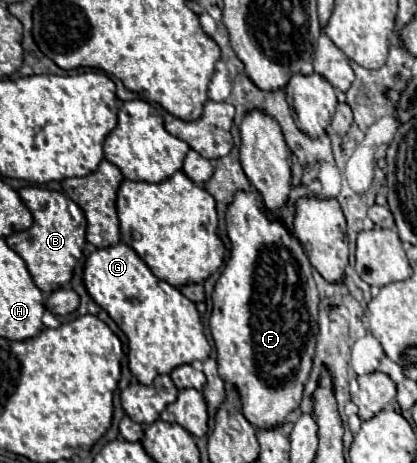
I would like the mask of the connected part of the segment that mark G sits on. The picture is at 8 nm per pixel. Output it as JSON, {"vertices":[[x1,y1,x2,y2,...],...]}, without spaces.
{"vertices":[[126,243,96,249,84,265,84,283,90,297,118,323,128,337,128,359,132,375,150,385,158,375,178,365,206,361,210,343,196,305,176,287,152,275,148,265]]}

